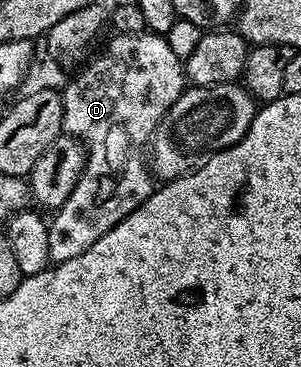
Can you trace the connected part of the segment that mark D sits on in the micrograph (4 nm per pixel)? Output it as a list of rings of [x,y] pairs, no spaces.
[[[148,31],[123,36],[114,34],[111,37],[110,45],[87,68],[79,67],[79,72],[60,92],[63,133],[81,140],[86,147],[87,157],[82,177],[76,182],[76,190],[72,190],[68,202],[64,202],[64,206],[53,213],[54,220],[52,216],[49,221],[48,254],[54,264],[68,262],[68,258],[80,258],[80,254],[84,254],[92,242],[104,238],[108,230],[128,218],[132,210],[139,208],[154,193],[156,180],[143,159],[144,149],[158,129],[159,122],[166,117],[166,111],[173,106],[176,98],[180,98],[188,84],[184,60],[172,52],[166,37]]]

